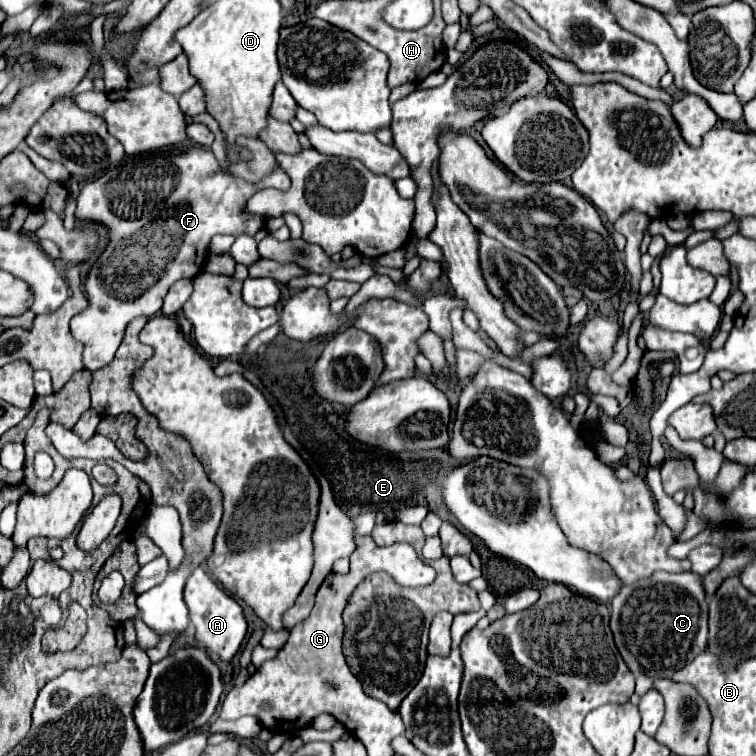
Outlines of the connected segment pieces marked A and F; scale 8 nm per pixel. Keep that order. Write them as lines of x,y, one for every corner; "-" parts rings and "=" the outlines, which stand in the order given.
198,566
186,580
184,602
190,610
190,622
194,624
194,630
196,630
194,636
196,636
198,646
204,646
204,650
208,650
208,654
214,654
224,662
232,660
232,656
238,652
238,648
246,636
246,620
244,620
244,614
242,614
242,608
238,606
238,602
226,590
222,590
202,570
202,566
=
190,148
182,154
170,152
150,152
134,156
120,164
120,170
114,168
100,176
98,180
86,184
76,198
76,220
94,222
108,230
108,244
96,260
96,266
88,270
86,276
86,296
88,308
80,310
72,322
70,330
76,340
84,344
82,360
84,368
98,370
112,362
118,346
122,344
126,326
136,316
156,316
162,308
164,296
170,286
180,278
194,278
204,268
209,255
212,236
216,234
256,234
264,228
264,218
244,210
246,200
260,188
272,186
278,190
290,188
290,178
282,168
276,168
272,176
264,178
260,184
248,184
240,178
226,176
220,172
218,162
210,148

